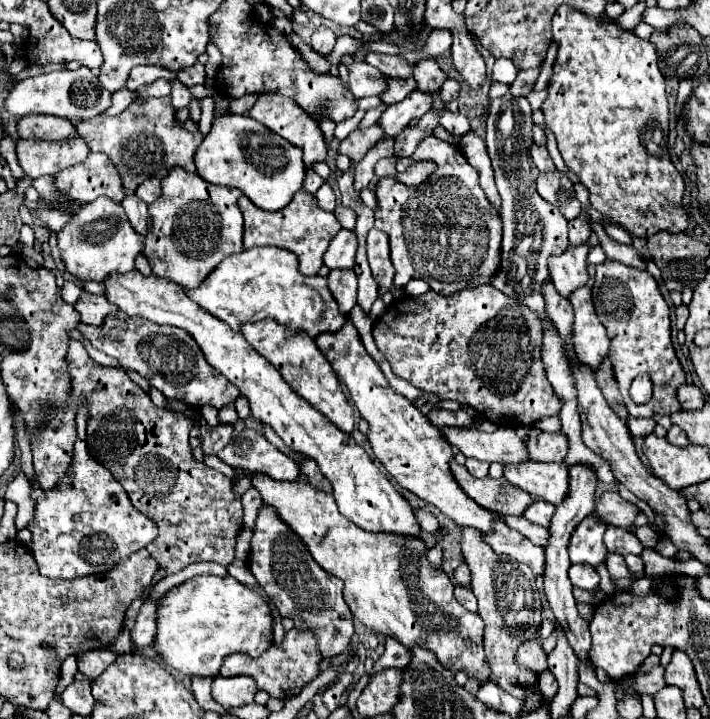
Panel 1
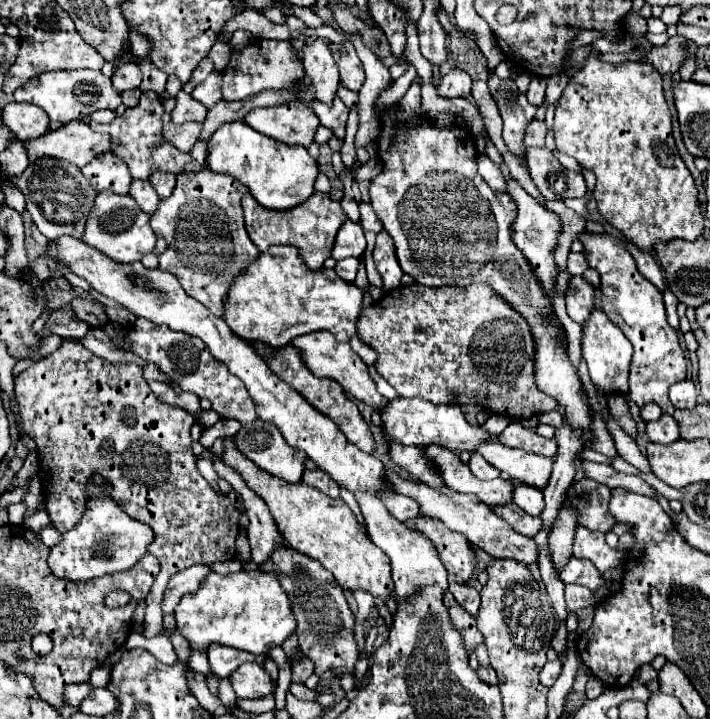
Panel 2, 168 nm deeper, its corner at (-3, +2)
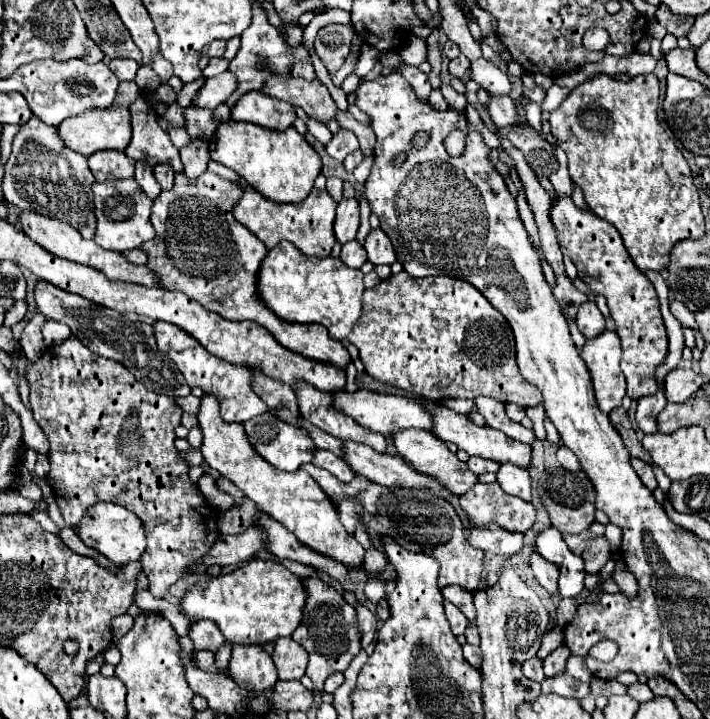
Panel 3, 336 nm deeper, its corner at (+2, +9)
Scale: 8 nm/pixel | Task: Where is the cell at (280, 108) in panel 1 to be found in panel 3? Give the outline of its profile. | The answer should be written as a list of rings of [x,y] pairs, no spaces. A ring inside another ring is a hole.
[[[251,91],[235,103],[231,119],[255,123],[271,131],[285,131],[295,123],[297,115],[291,103],[267,97],[261,91]]]

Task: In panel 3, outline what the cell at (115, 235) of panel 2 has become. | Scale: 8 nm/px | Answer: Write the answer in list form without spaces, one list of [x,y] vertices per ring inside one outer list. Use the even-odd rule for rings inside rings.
[[[123,179],[123,181],[103,181],[93,183],[93,195],[95,195],[95,217],[97,217],[97,231],[95,231],[95,243],[103,249],[111,251],[127,251],[137,249],[141,243],[155,237],[155,229],[149,221],[151,205],[153,201],[135,185],[135,179]]]

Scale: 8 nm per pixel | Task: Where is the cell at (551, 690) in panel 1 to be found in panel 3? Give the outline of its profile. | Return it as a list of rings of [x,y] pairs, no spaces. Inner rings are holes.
[[[533,657],[529,661],[523,663],[523,675],[541,683],[545,679],[545,673],[543,673],[543,661],[539,657]]]

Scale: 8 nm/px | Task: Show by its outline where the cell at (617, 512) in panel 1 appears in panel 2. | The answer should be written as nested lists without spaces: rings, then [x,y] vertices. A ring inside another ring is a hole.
[[[574,480],[566,490],[564,504],[578,514],[578,524],[588,530],[608,532],[614,526],[614,518],[608,514],[610,488],[596,480]]]

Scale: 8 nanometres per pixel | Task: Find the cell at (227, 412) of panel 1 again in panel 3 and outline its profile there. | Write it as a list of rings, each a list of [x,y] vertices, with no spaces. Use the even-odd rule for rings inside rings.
[[[189,395],[189,397],[183,397],[183,399],[177,399],[177,405],[179,405],[185,413],[199,413],[201,399],[195,397],[195,395]]]

